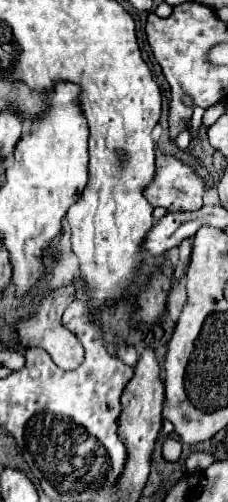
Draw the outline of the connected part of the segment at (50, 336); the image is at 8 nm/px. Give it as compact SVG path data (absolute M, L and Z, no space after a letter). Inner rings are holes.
M67 286L67 288L61 288L61 290L55 290L51 292L47 298L43 298L41 302L41 310L39 314L29 320L29 322L23 322L19 324L19 336L21 336L21 342L29 348L37 346L37 348L43 348L51 354L53 362L63 368L63 370L75 370L81 362L83 362L83 346L79 344L79 340L75 338L75 334L71 334L67 328L63 328L61 324L61 314L63 310L71 304L71 300L75 298L75 286Z

